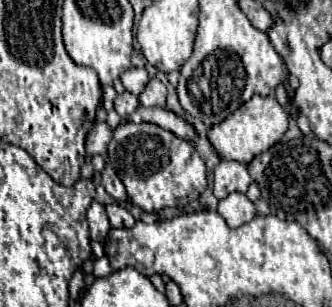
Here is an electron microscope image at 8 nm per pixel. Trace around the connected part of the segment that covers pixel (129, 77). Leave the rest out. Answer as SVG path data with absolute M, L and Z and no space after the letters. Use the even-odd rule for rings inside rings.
M130 68L128 72L124 72L124 76L120 76L124 88L132 94L140 94L146 86L146 82L150 80L146 68Z

